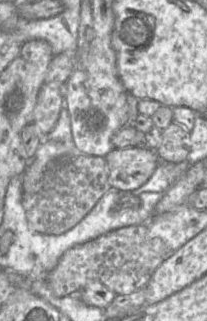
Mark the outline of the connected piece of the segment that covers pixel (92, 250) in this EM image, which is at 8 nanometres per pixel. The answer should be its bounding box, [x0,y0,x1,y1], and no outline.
[44,224,172,298]

